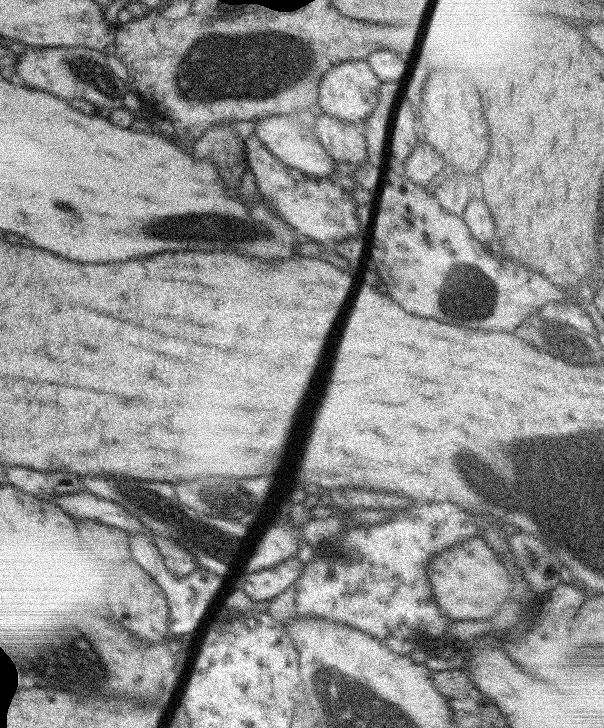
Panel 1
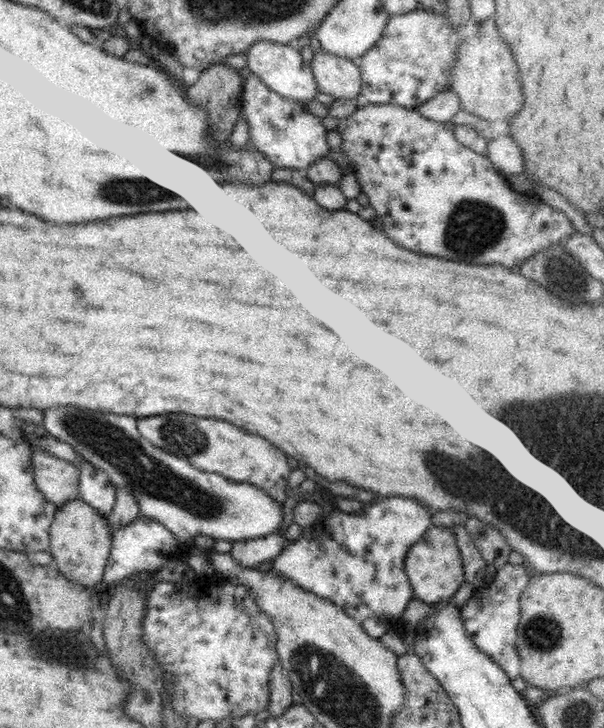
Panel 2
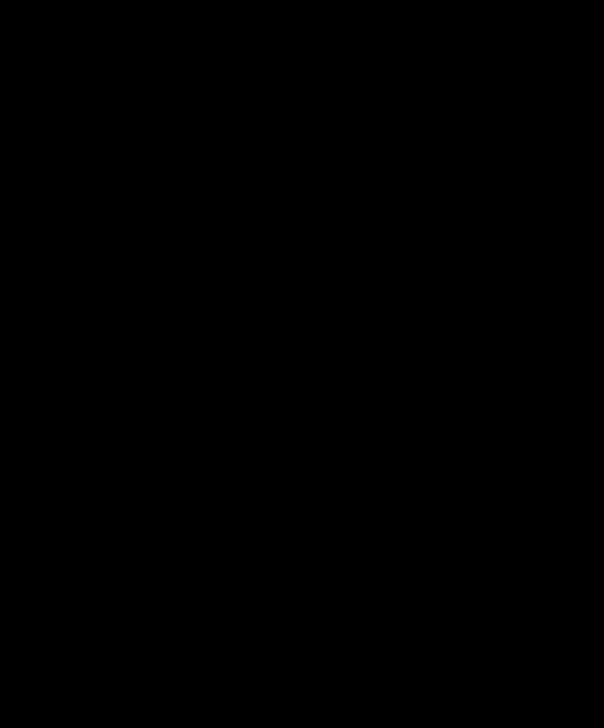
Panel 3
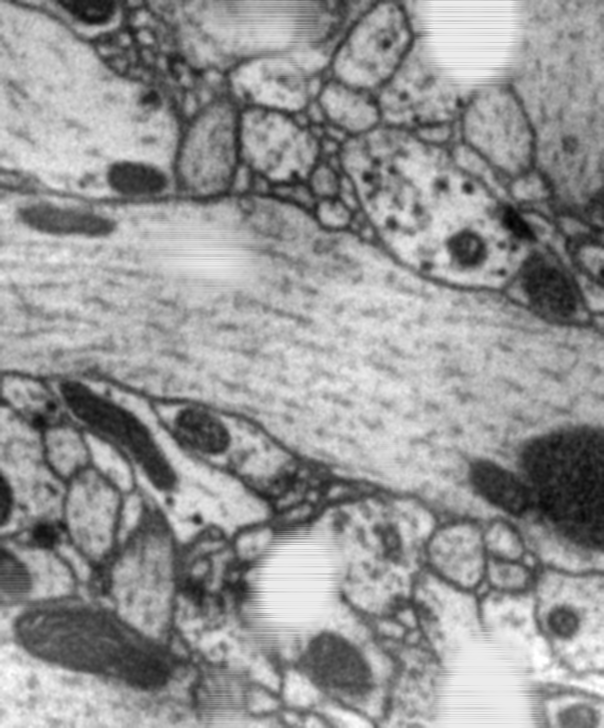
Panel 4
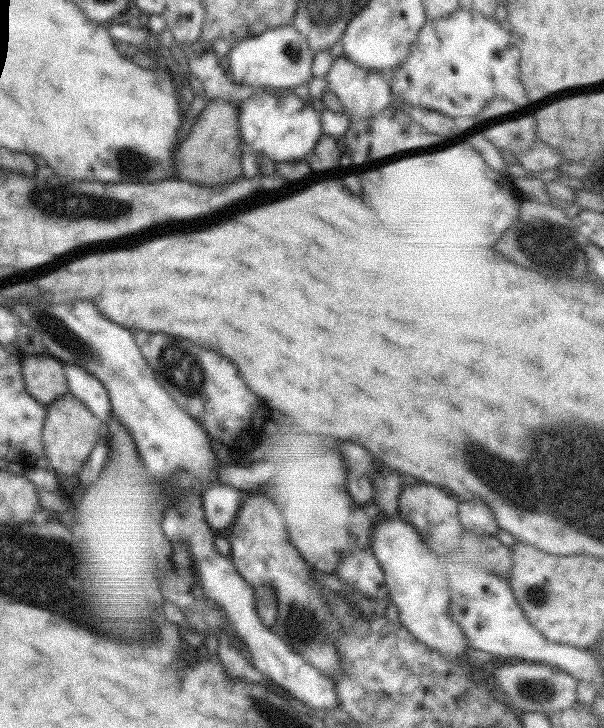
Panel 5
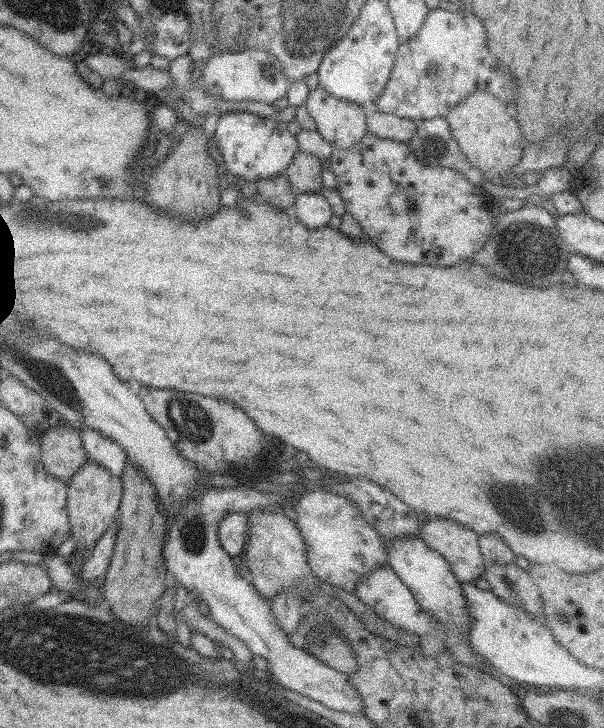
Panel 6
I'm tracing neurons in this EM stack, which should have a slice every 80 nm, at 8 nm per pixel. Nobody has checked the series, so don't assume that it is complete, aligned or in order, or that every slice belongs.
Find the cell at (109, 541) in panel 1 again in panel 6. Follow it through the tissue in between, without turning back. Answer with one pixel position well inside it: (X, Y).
(63, 452)

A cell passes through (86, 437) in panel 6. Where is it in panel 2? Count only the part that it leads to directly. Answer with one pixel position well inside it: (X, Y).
(95, 489)

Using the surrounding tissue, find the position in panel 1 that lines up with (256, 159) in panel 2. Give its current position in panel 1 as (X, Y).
(267, 227)

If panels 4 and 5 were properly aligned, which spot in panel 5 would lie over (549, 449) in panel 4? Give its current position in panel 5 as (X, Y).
(536, 432)

